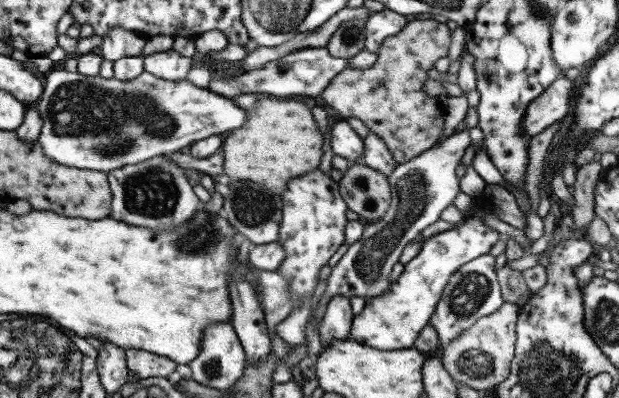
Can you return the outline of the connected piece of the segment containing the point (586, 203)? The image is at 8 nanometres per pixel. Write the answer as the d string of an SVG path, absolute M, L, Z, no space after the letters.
M591 160L576 170L574 193L572 194L574 196L574 208L571 213L575 226L571 229L571 234L576 229L588 227L594 218L594 183L603 170L600 162L595 162L595 160Z

